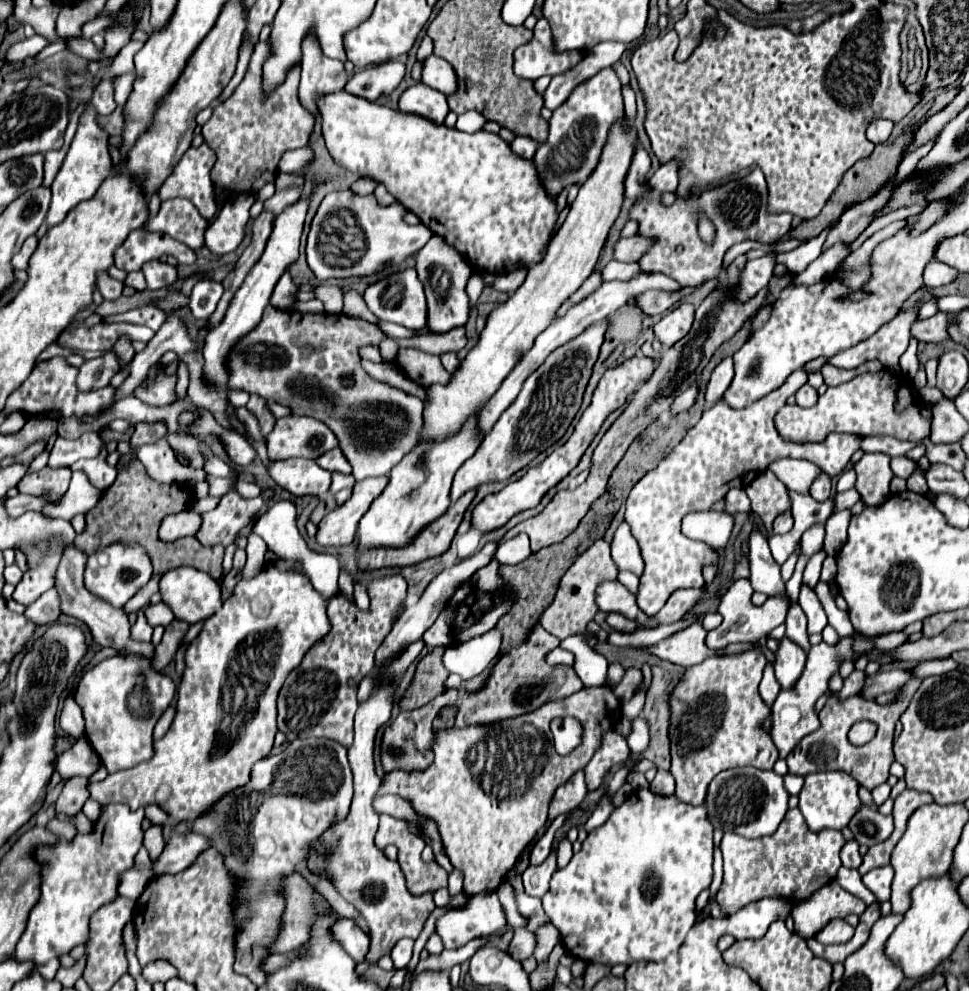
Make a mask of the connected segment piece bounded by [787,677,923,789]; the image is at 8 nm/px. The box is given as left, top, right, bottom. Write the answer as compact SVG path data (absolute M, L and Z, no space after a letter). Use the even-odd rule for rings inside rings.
M919 677L913 679L913 691L901 689L899 695L897 695L897 703L879 705L875 701L863 699L863 695L855 695L855 697L849 697L847 701L839 703L839 699L829 697L827 699L829 703L819 713L821 727L817 731L809 733L807 737L803 737L803 741L787 755L789 773L805 777L805 775L817 773L817 771L845 771L851 777L855 777L859 781L859 785L863 785L867 789L873 789L873 787L885 783L887 777L889 777L889 767L895 761L895 757L893 757L893 731L895 731L895 725L899 721L899 715L911 703L911 699L913 699L915 691L919 689L921 681L923 679L919 679ZM861 719L875 721L877 723L877 735L869 743L865 743L861 747L855 747L847 741L847 731L851 729L853 723L857 723Z

